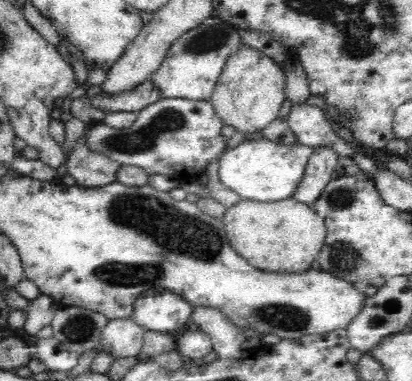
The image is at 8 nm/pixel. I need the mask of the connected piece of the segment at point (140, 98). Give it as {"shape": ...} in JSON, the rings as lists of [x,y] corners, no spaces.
{"shape":[[[145,80],[140,86],[122,94],[101,94],[100,92],[91,98],[91,103],[105,113],[139,113],[145,106],[156,102],[158,98],[161,98],[159,92],[153,88],[151,82]]]}

